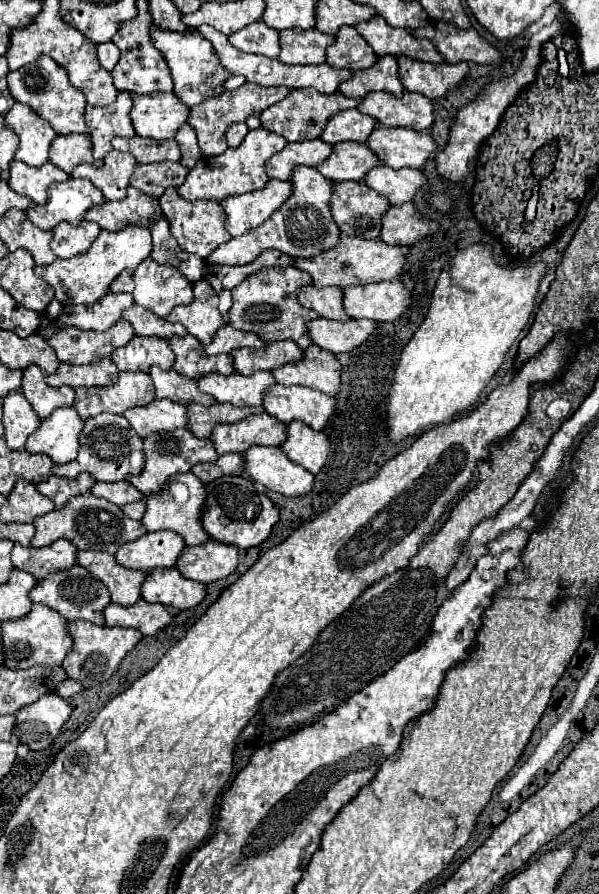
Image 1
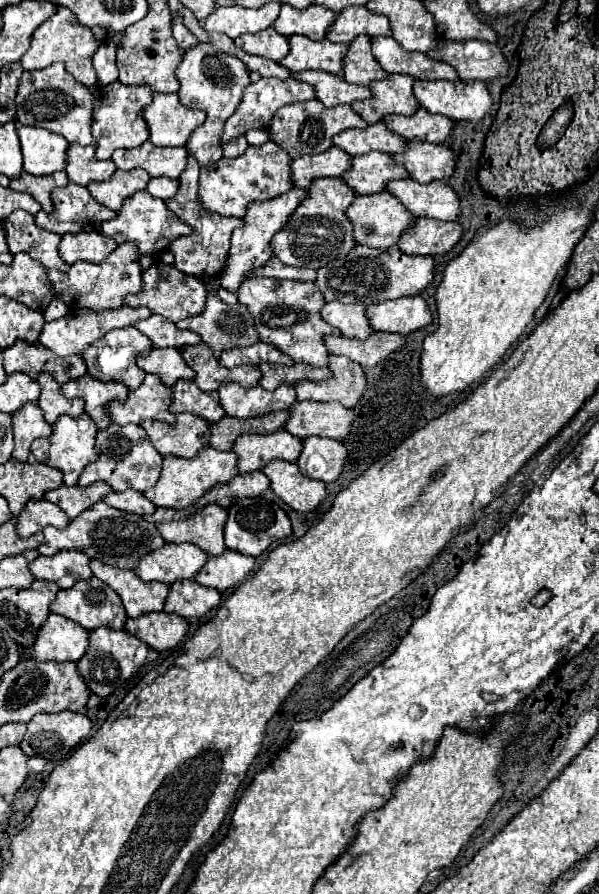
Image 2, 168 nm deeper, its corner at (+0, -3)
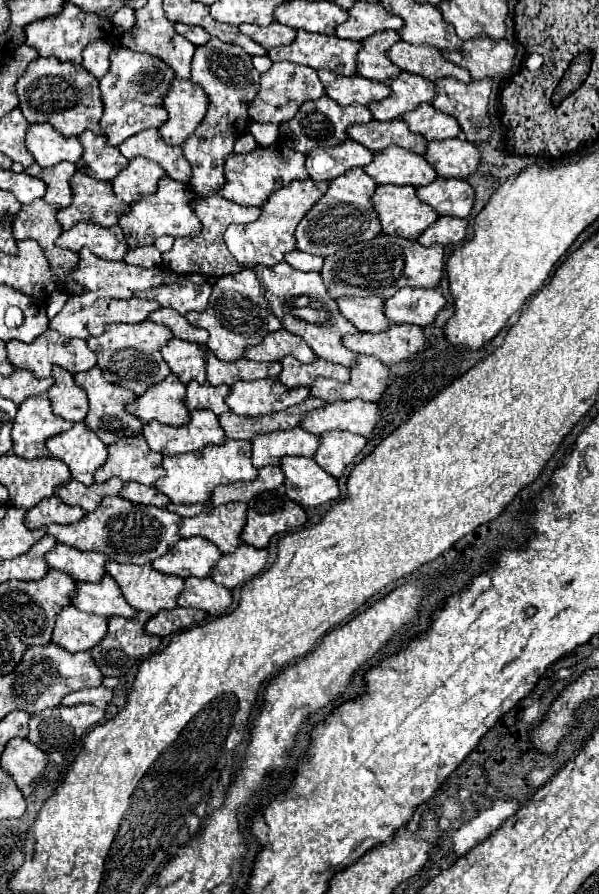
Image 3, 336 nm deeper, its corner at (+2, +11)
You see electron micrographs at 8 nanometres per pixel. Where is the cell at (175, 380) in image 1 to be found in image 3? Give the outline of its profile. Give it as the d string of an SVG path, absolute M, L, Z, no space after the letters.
M190 382L186 386L186 408L192 410L212 410L214 414L224 414L230 408L226 406L226 396L230 394L228 386L206 386L198 382Z

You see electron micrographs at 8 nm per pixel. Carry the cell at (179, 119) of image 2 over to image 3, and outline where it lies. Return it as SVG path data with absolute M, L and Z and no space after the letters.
M176 78L164 98L164 108L168 110L170 118L164 126L160 126L162 138L172 146L184 144L202 124L208 104L210 100L198 84Z

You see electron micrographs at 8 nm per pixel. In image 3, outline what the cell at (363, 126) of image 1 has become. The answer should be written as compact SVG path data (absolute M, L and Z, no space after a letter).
M372 120L368 124L354 124L350 126L348 134L352 140L370 148L372 152L386 150L388 146L400 146L416 154L426 152L426 138L422 134L410 132L404 120L390 120L390 122Z

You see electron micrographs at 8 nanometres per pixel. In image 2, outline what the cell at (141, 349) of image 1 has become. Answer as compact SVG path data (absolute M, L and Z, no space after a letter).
M152 348L152 352L138 356L136 364L144 372L156 374L166 386L172 386L178 378L186 378L186 380L194 378L194 372L182 360L182 354L178 348L162 348L162 350Z

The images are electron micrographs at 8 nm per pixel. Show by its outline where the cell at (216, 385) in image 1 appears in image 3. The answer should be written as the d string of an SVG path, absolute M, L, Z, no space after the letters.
M272 378L254 382L240 380L234 386L230 386L230 398L226 398L226 404L238 416L260 418L296 406L308 396L308 388L288 388Z

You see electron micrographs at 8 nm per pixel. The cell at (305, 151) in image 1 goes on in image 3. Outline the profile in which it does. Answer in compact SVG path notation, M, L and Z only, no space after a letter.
M346 140L342 146L334 146L330 150L312 150L312 154L306 156L306 170L312 180L322 182L334 180L354 166L366 166L372 160L372 150L366 150L366 146L354 140Z

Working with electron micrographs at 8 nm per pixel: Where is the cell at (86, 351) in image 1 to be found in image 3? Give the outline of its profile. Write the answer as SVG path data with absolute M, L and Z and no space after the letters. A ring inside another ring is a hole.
M150 320L140 324L110 324L102 336L88 338L88 348L98 356L98 368L104 372L104 378L108 382L132 390L136 396L140 396L170 374L170 366L164 362L160 348L166 346L172 336L174 334L166 326L154 324ZM112 368L114 374L108 374Z

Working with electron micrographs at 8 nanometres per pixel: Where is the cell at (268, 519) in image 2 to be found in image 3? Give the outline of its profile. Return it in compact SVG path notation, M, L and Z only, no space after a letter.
M264 492L248 502L248 520L242 530L242 542L266 548L274 534L304 526L308 520L302 506L280 492Z

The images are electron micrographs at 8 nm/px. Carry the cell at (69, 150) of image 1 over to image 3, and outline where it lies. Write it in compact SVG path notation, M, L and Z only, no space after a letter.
M86 130L78 138L84 146L84 154L76 164L80 172L98 180L114 180L128 166L128 160L120 154L118 148L110 146L104 136Z

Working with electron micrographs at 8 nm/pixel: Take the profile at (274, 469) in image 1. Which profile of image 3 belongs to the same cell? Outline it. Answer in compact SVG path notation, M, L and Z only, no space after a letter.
M286 456L280 468L284 470L286 496L302 506L322 506L340 496L338 480L324 472L314 460Z

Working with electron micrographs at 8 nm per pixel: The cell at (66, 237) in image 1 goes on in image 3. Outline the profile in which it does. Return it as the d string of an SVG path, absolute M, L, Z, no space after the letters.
M78 224L62 232L56 244L74 252L80 252L86 246L92 250L92 254L104 260L124 260L128 252L128 244L120 226L102 228L94 224Z

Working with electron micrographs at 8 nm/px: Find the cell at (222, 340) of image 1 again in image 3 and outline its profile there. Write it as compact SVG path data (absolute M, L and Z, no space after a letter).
M288 330L272 332L262 340L260 346L250 346L246 350L246 358L254 362L280 362L284 356L294 356L304 364L310 364L318 358L302 338L290 334Z

